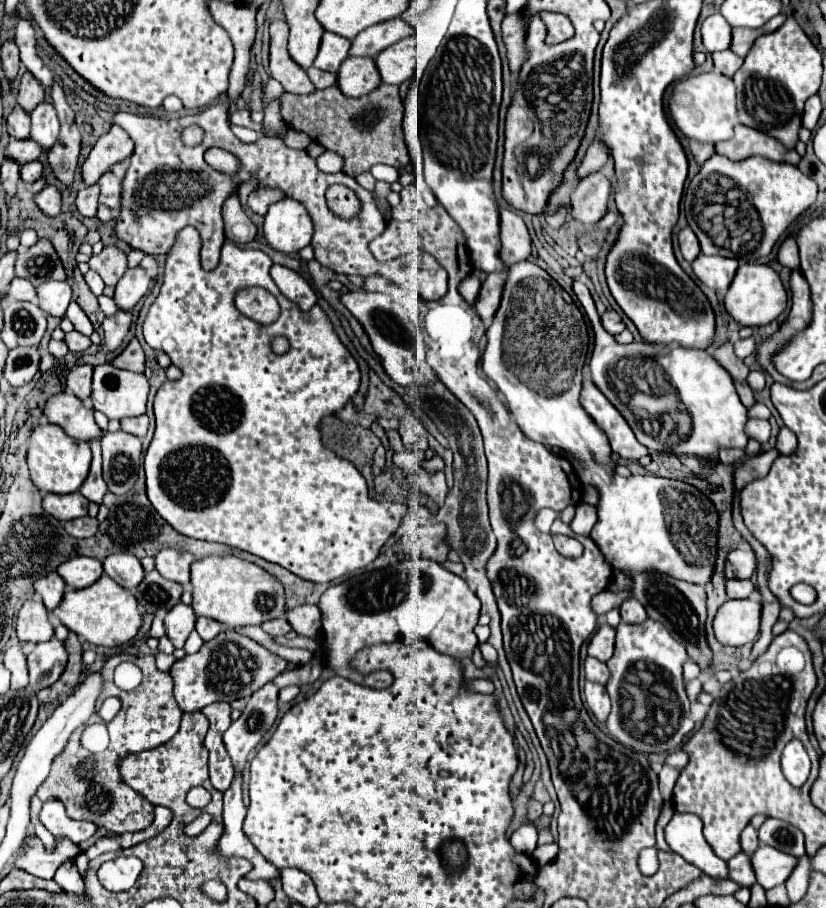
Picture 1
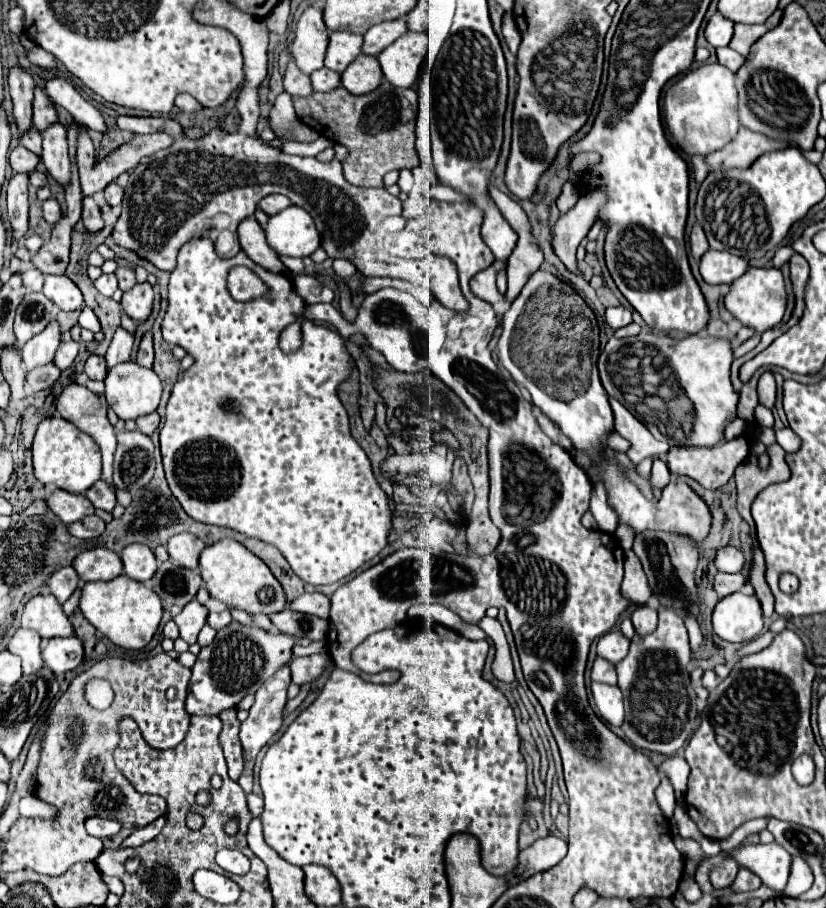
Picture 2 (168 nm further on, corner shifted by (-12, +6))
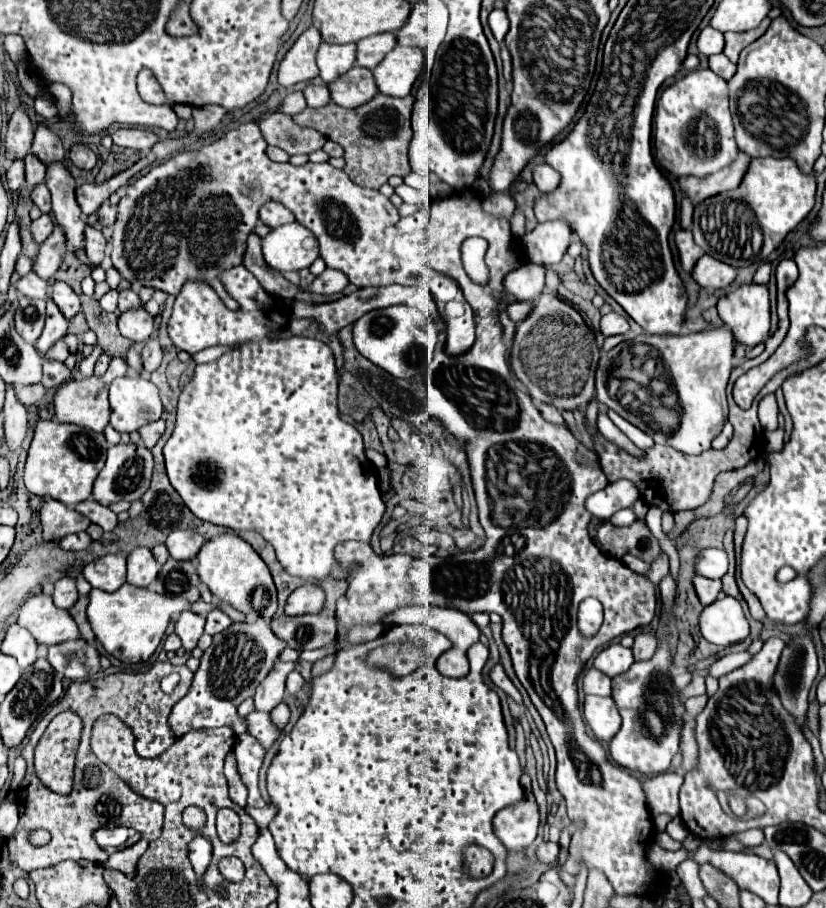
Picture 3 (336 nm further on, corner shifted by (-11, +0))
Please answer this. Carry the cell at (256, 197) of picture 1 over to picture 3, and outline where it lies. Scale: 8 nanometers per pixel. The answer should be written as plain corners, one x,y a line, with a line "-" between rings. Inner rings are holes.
266,202
262,208
260,208
260,220
270,226
270,228
278,228
282,224
288,224
294,220
294,214
280,202

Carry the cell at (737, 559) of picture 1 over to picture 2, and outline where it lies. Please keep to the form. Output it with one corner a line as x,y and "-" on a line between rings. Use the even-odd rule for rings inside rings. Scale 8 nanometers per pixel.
727,546
727,548
719,548
717,550
715,566
721,572
741,572
747,566
747,562
745,562
741,550
737,550
733,546

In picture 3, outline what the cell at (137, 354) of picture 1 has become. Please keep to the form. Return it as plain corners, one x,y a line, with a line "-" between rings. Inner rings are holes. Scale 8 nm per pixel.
148,340
142,346
142,362
144,362
144,370
146,372
154,372
160,362
162,362
162,348
158,340

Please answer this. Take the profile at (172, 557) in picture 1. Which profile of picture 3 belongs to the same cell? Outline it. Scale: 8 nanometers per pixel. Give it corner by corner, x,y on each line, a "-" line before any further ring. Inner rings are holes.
174,530
166,540
166,548
176,560
194,560
206,538
192,530

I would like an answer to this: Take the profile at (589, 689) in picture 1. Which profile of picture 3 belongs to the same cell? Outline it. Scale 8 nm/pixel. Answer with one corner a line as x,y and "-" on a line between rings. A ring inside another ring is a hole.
586,696
584,698
584,718
600,742
610,742
620,730
620,714
612,698

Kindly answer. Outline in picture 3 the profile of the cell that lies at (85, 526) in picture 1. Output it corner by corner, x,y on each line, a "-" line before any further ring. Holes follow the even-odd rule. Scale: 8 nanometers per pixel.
80,532
80,534
70,534
66,538
60,540
60,548
62,550
86,550
90,546
90,536
86,532

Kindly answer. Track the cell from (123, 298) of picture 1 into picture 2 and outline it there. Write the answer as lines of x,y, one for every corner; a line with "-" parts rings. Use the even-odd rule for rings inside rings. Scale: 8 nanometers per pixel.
149,282
135,284
133,290
125,292
121,298
123,312
129,314
135,322
143,322
153,308
153,288

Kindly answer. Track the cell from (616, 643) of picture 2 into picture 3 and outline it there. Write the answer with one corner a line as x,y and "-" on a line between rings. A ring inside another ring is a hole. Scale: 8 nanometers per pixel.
610,644
606,646
594,660
594,668
604,672
606,676
614,678
618,674
624,674
632,666
632,650
624,648
622,644

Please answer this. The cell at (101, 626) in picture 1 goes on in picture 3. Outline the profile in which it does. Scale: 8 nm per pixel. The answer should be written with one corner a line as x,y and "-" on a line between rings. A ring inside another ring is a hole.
124,584
116,592
92,590
88,604
88,620
92,624
98,642
104,646
108,654
126,664
136,664
148,660
154,654
168,628
172,612
184,610
184,606
186,606
184,600
166,598
148,588
136,588

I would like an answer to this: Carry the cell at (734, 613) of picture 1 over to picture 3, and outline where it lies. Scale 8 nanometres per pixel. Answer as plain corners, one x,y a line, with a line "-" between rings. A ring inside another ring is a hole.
724,596
712,604
708,604
698,618
702,636
718,646
730,646
742,642
750,628
748,620
742,612
742,606
736,598

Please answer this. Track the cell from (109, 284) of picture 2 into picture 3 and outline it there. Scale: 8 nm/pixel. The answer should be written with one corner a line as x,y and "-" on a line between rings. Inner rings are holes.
110,290
108,294
104,294
104,298
100,300
100,306
106,312
116,312
116,308
118,308
118,290

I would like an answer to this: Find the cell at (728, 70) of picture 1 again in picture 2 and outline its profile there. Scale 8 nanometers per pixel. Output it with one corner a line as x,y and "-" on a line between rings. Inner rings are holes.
729,46
717,48
717,58
719,58
719,62
721,62
723,66
727,66
731,72
737,72
737,70
745,64
745,58
743,58
739,52
735,52
733,48
729,48

